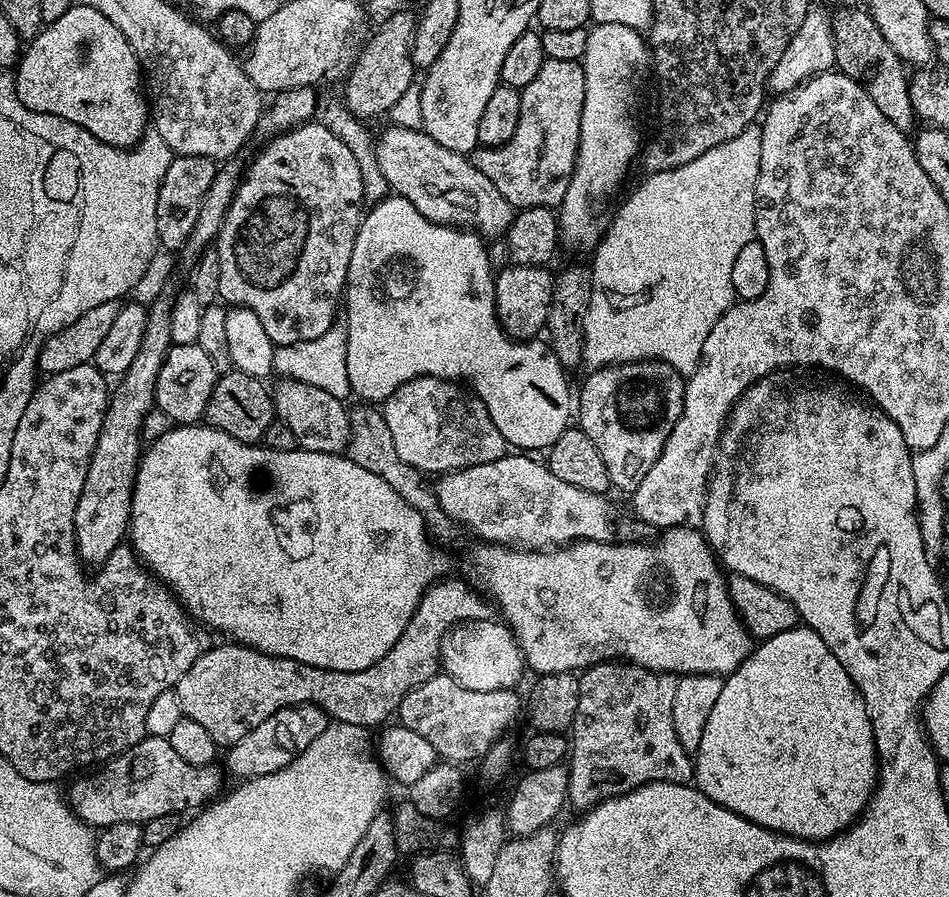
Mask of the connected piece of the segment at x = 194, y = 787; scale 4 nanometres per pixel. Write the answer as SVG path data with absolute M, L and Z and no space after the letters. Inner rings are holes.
M147 735L130 750L107 761L93 780L74 785L70 807L85 824L96 830L127 820L143 826L150 818L171 812L184 814L187 808L200 810L215 801L221 795L225 776L216 767L215 763L190 766L190 762L178 758L167 738Z

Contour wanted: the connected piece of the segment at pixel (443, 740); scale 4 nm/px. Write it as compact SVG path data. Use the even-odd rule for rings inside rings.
M437 674L402 698L398 720L405 728L414 730L414 734L422 734L422 738L434 746L441 761L464 766L467 760L479 761L483 758L488 747L507 733L504 731L515 722L516 715L519 712L521 715L522 700L516 694L511 688L466 690L466 686L458 686L454 678Z

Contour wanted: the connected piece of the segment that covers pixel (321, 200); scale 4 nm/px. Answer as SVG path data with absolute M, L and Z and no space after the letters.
M322 123L299 124L298 127L291 128L288 132L281 132L280 135L271 137L265 144L268 145L257 154L256 161L249 166L248 172L246 168L246 175L236 188L236 196L232 199L232 205L228 207L224 225L220 228L220 235L214 241L220 263L219 299L225 305L249 308L254 314L258 314L262 326L266 329L266 334L270 334L273 345L287 346L300 344L303 340L318 338L322 334L326 334L326 330L330 330L333 324L337 323L336 303L339 300L341 303L342 293L348 282L350 254L354 250L356 231L359 230L362 219L360 203L364 204L366 199L363 190L362 170L358 166L357 158L354 158L353 151Z

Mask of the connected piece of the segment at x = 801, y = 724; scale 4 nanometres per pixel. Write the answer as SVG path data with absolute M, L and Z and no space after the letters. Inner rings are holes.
M797 626L789 632L771 636L768 640L757 643L747 658L724 677L722 694L718 694L718 702L714 702L714 710L710 710L710 718L706 718L706 730L702 730L702 742L694 754L694 784L701 792L707 794L715 804L721 804L731 812L737 812L742 818L754 822L763 828L781 836L795 836L797 840L823 842L847 832L864 814L878 779L878 757L876 754L876 735L870 722L870 714L866 710L866 702L857 690L855 682L846 674L842 662L834 658L834 654L818 638L818 634L807 626Z

